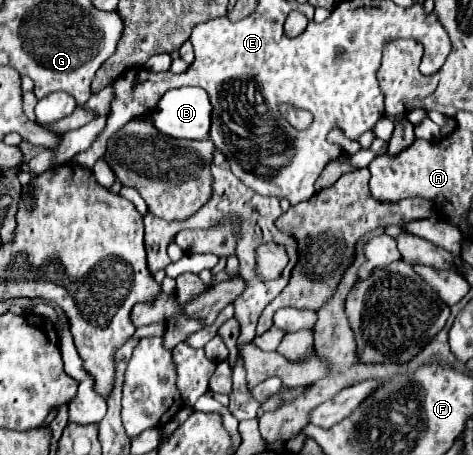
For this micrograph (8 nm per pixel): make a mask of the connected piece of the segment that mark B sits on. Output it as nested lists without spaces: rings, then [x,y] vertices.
[[[196,87],[170,89],[152,111],[160,133],[176,139],[208,139],[212,105],[208,93]]]

